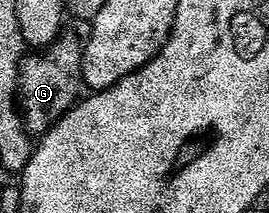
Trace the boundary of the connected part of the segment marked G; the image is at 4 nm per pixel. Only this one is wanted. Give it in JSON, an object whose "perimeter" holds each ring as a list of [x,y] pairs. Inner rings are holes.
{"perimeter":[[[60,35],[48,48],[28,55],[19,65],[19,91],[17,103],[28,133],[46,134],[61,117],[80,103],[79,91],[84,91],[84,41],[75,36]]]}

